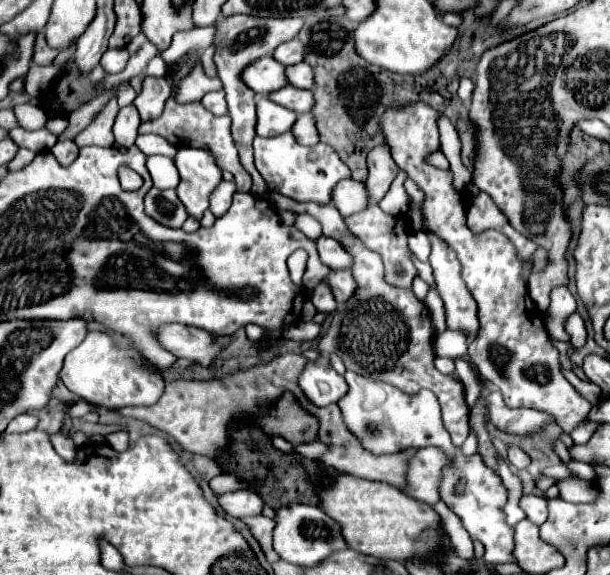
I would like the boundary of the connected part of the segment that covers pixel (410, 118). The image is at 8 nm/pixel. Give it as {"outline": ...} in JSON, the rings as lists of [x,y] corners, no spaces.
{"outline":[[[425,102],[393,106],[383,112],[379,120],[379,134],[391,148],[397,166],[405,170],[425,192],[421,208],[423,228],[427,234],[437,236],[455,250],[461,262],[461,278],[479,306],[481,330],[469,344],[469,358],[481,376],[499,388],[507,406],[541,410],[555,418],[561,430],[569,434],[587,420],[593,404],[585,400],[559,372],[559,352],[551,344],[543,316],[537,312],[537,306],[533,306],[525,282],[521,280],[521,260],[517,258],[515,246],[501,232],[473,234],[465,224],[467,204],[451,186],[451,172],[425,164],[425,156],[439,148],[435,120],[437,110]]]}

